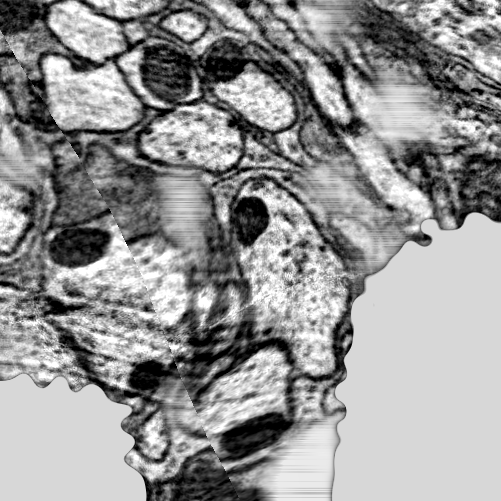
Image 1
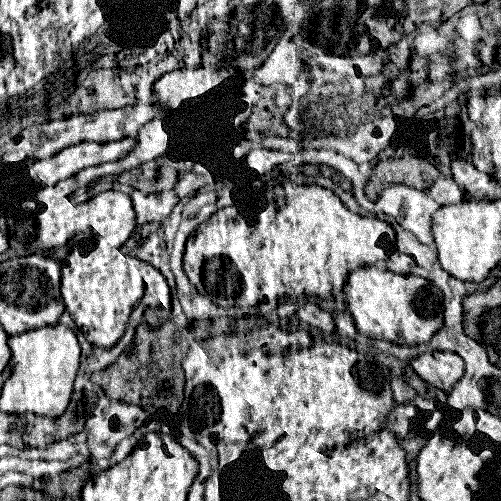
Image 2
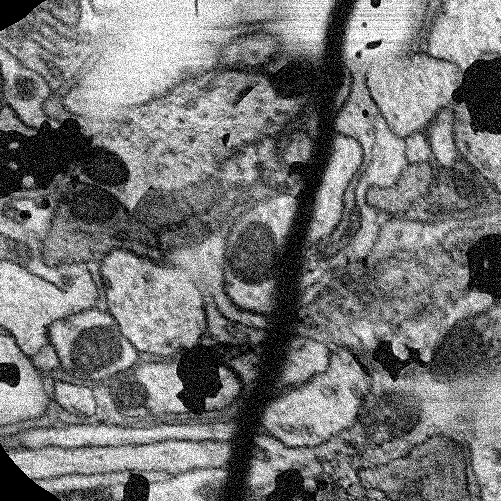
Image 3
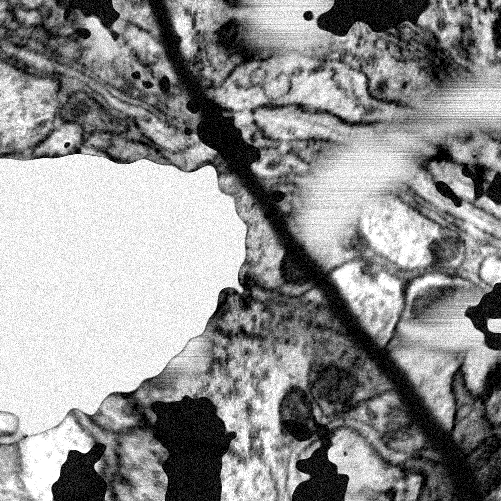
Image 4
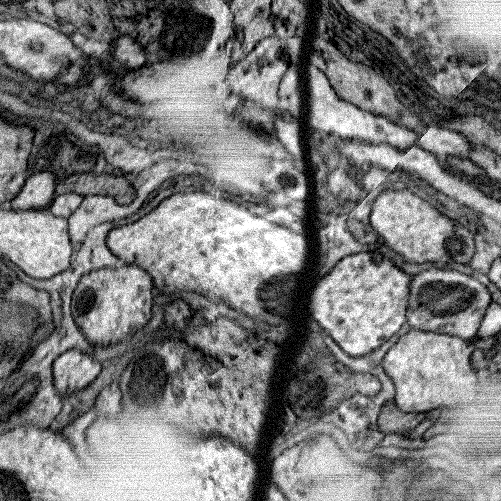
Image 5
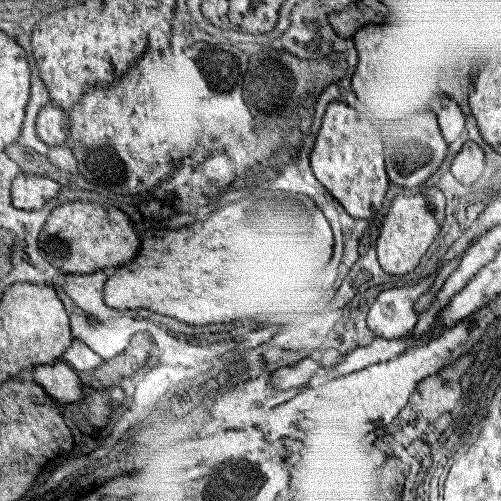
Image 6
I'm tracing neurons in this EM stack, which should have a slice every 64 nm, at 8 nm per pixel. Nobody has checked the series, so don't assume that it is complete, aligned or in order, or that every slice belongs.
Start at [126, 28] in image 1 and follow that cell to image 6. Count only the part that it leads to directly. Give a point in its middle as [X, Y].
[452, 121]

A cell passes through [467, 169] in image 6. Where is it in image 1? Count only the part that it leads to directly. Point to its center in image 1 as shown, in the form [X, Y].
[187, 25]

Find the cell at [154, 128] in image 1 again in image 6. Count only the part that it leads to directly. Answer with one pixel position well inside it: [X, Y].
[350, 159]

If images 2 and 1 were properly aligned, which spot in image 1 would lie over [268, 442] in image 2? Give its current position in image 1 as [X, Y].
[47, 317]

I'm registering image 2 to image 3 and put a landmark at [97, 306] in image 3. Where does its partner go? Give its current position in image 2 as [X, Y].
[65, 323]

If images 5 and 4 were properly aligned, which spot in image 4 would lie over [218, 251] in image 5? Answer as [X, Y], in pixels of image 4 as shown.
[254, 229]

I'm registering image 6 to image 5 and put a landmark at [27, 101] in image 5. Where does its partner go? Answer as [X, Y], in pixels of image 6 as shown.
[73, 481]

